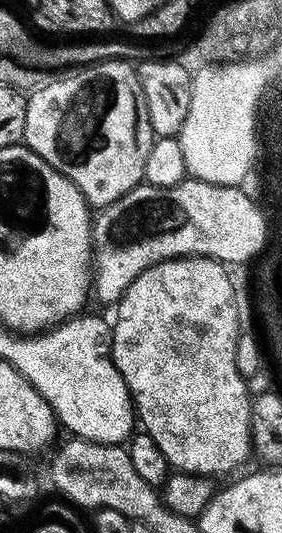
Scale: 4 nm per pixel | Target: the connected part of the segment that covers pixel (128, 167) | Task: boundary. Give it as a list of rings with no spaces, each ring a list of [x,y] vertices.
[[[104,60],[60,76],[27,96],[23,140],[49,166],[72,180],[92,209],[108,208],[144,183],[145,161],[157,138],[149,126],[136,65]]]

